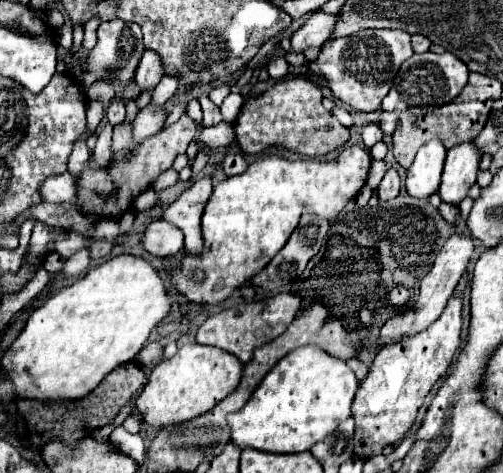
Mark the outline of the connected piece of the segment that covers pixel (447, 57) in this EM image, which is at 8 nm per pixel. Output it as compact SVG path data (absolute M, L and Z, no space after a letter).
M451 52L415 54L407 62L403 62L391 92L383 100L383 110L405 112L411 108L441 106L441 104L453 102L457 98L457 94L463 90L463 86L467 84L467 78L469 78L467 66L457 56L453 56Z

